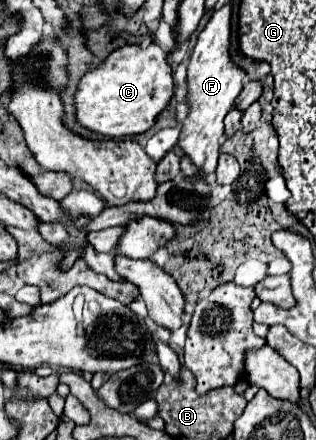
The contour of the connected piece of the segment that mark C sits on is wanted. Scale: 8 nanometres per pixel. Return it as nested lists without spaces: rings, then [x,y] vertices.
[[[132,44],[122,46],[106,56],[106,60],[84,74],[78,82],[78,90],[74,94],[74,112],[78,126],[110,136],[136,136],[146,132],[156,116],[166,110],[174,92],[172,68],[168,64],[166,52],[158,44],[150,44],[146,48]]]

